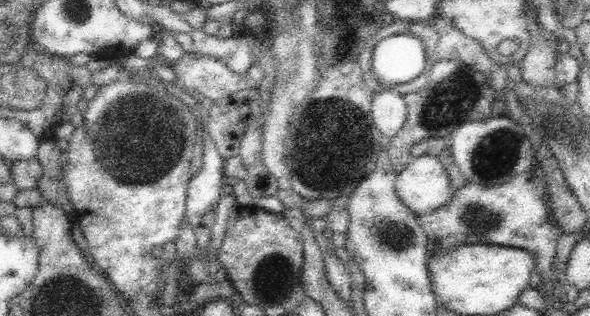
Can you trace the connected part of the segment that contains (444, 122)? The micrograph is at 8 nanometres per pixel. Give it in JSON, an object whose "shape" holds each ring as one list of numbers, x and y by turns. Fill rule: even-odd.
{"shape":[[438,60,427,73,432,86,403,95,407,104,407,117,403,127,392,136,388,148,392,166,397,173,410,162,410,152,414,144,432,136,450,136,466,121,492,118,492,102,498,96,494,96,493,88,488,88,485,74,459,60]]}

